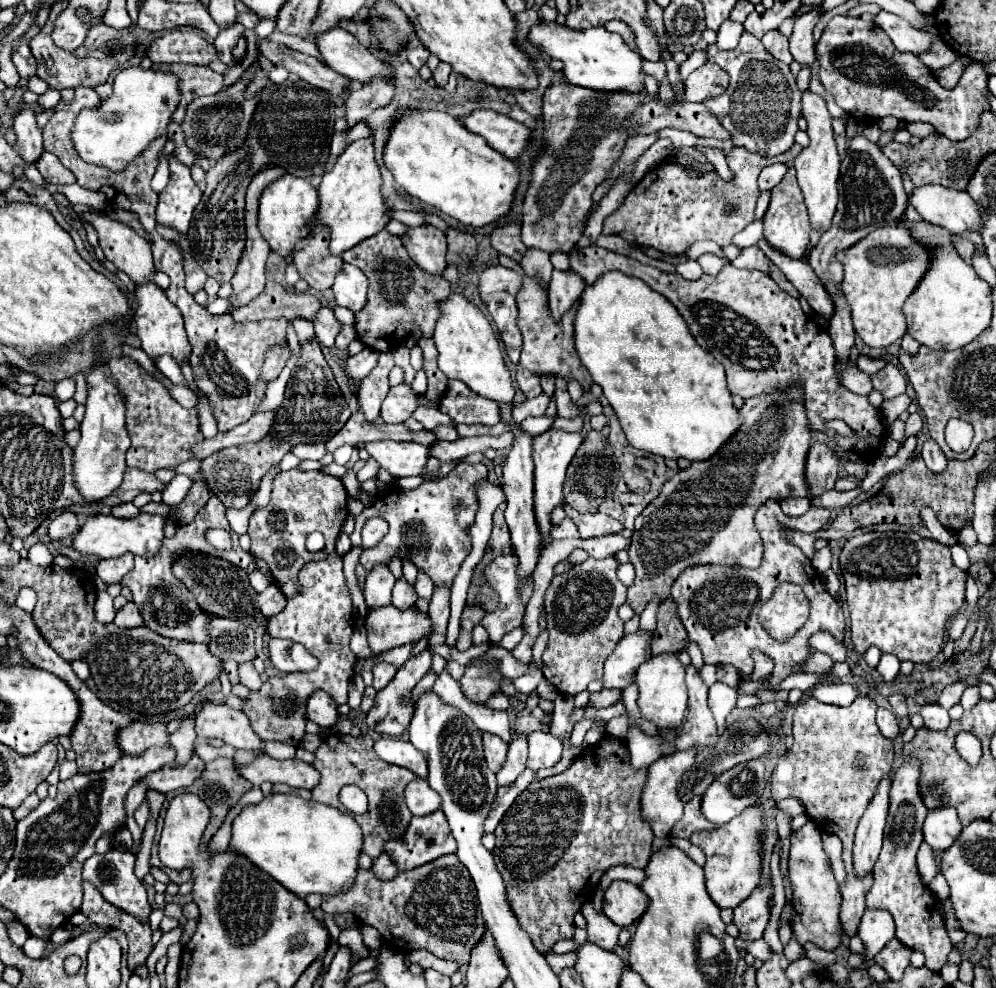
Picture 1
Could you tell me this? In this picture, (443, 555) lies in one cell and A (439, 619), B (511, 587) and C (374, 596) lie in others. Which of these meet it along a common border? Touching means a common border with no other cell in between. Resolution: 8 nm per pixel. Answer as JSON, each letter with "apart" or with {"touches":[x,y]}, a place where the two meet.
{"A":{"touches":[444,585]},"B":"apart","C":{"touches":[377,564]}}

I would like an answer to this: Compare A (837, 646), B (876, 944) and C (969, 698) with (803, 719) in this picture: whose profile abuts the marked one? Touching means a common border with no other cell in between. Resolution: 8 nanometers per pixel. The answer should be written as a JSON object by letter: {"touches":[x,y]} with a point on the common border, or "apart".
{"A":"apart","B":{"touches":[859,921]},"C":"apart"}

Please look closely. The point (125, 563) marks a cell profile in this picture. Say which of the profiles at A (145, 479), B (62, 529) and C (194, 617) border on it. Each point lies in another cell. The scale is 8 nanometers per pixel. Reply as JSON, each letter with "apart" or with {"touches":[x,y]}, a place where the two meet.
{"A":"apart","B":"apart","C":{"touches":[129,571]}}

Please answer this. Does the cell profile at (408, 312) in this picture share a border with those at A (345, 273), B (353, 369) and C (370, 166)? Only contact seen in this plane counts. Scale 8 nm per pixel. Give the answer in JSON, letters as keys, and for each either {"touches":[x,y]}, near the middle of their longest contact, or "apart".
{"A":{"touches":[365,277]},"B":{"touches":[372,349]},"C":{"touches":[361,241]}}

